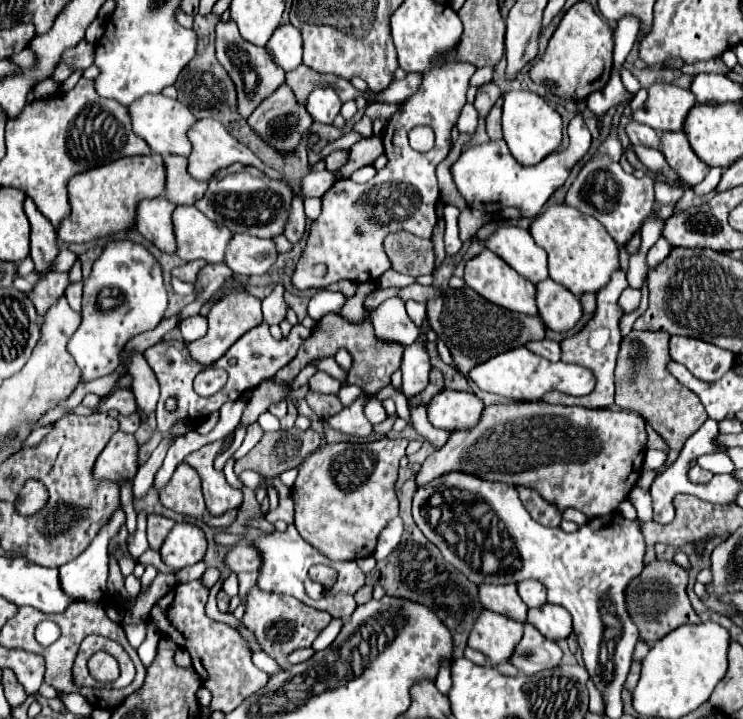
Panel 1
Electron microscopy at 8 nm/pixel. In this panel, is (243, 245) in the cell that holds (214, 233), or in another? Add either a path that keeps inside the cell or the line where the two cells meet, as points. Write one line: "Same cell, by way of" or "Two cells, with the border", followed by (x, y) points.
Two cells, with the border (225, 263), (227, 245), (230, 243), (233, 234)

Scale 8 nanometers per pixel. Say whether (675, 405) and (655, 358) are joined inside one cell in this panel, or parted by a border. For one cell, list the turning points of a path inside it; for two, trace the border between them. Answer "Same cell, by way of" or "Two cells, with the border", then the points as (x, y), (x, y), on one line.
Same cell, by way of (665, 402)

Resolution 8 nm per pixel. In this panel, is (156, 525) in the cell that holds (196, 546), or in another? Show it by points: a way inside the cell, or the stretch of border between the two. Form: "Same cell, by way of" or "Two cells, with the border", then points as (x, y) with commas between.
Two cells, with the border (159, 552), (162, 544), (164, 544), (164, 540), (166, 540), (166, 536), (170, 534), (177, 521)

